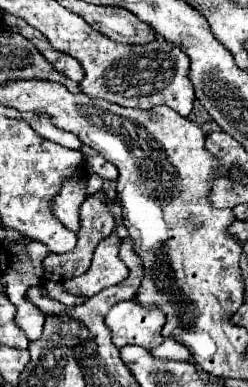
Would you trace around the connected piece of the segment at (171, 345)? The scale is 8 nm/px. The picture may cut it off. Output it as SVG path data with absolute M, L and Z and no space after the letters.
M166 338L156 350L150 350L150 352L156 358L168 358L168 360L188 360L190 358L190 352L170 338Z

